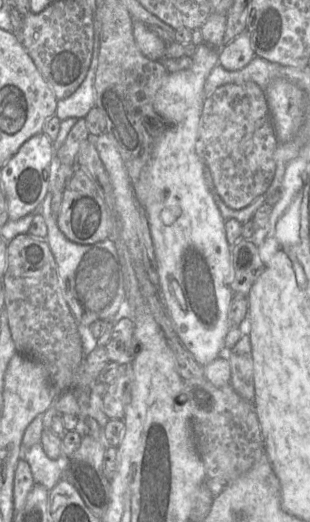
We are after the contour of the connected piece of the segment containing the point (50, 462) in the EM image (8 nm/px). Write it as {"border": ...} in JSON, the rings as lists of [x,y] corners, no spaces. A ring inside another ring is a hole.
{"border":[[[36,443],[22,452],[22,458],[30,465],[35,483],[43,485],[48,491],[64,476],[68,457],[49,458],[41,443]]]}

